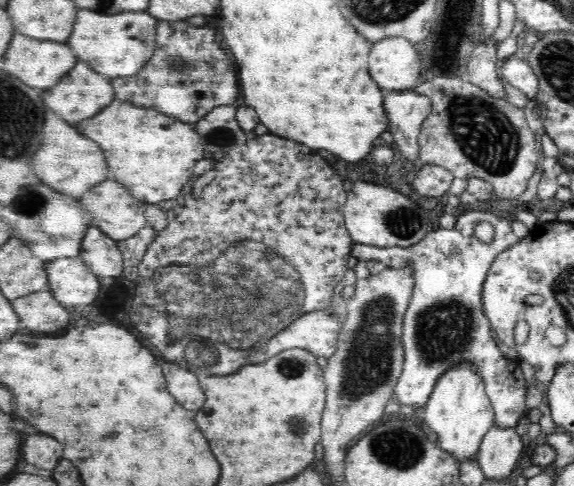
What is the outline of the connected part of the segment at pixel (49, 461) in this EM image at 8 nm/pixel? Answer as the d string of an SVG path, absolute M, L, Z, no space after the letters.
M30 435L24 441L24 459L38 469L53 470L62 459L62 445L50 435Z

